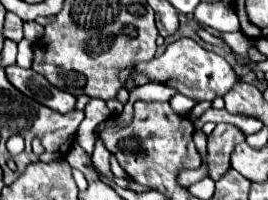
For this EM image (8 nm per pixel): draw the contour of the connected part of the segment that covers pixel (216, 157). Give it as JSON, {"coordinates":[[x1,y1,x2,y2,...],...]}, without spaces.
{"coordinates":[[226,123,216,125,216,129,208,135,206,165,208,165,210,179,218,181,230,169,230,153,244,139,246,139,246,135,238,127,226,125]]}

